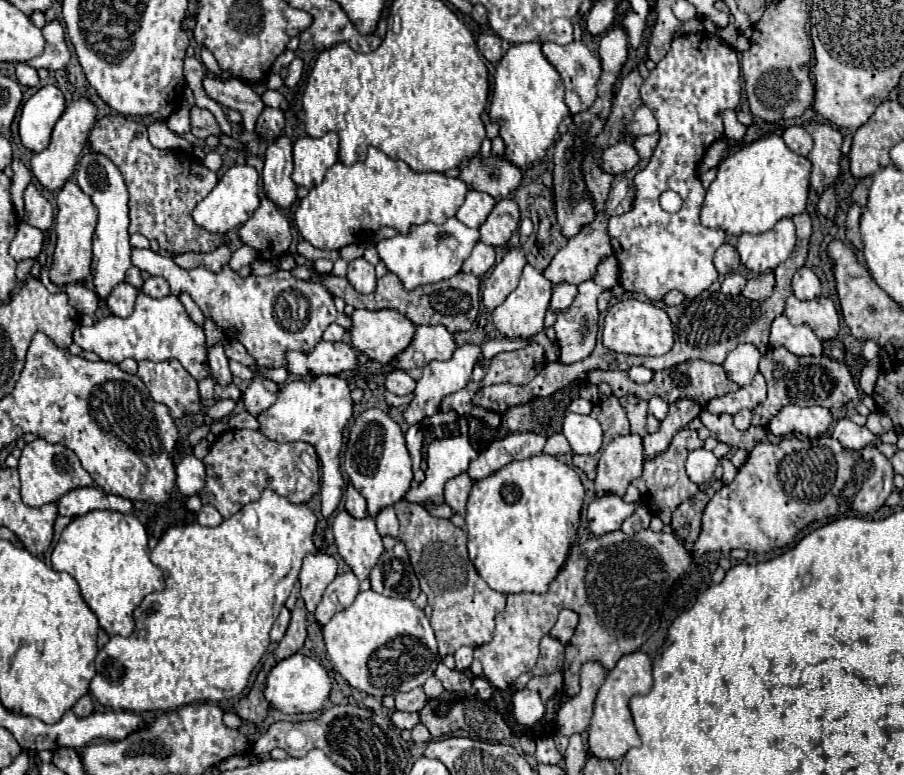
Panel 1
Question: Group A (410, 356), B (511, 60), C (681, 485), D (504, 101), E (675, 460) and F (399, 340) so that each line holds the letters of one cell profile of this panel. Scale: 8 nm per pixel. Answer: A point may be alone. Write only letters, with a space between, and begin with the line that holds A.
A
B D
C E
F

